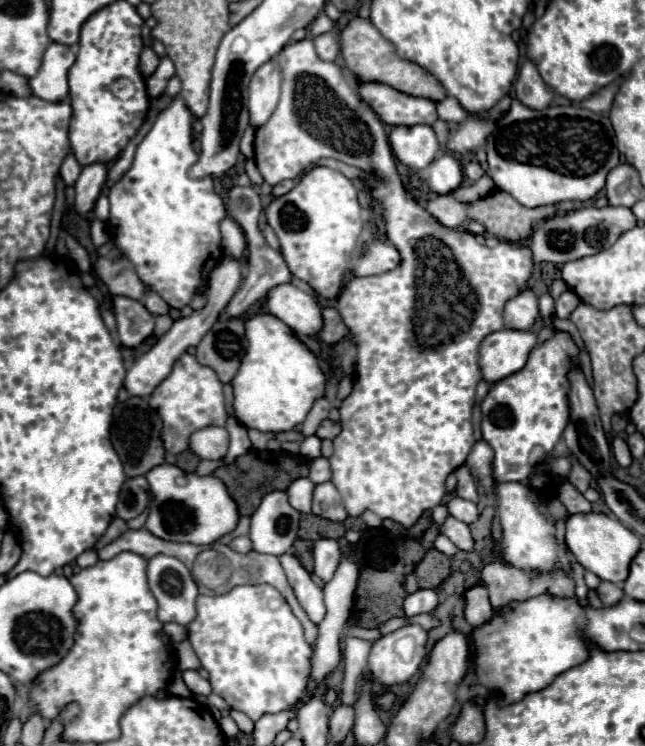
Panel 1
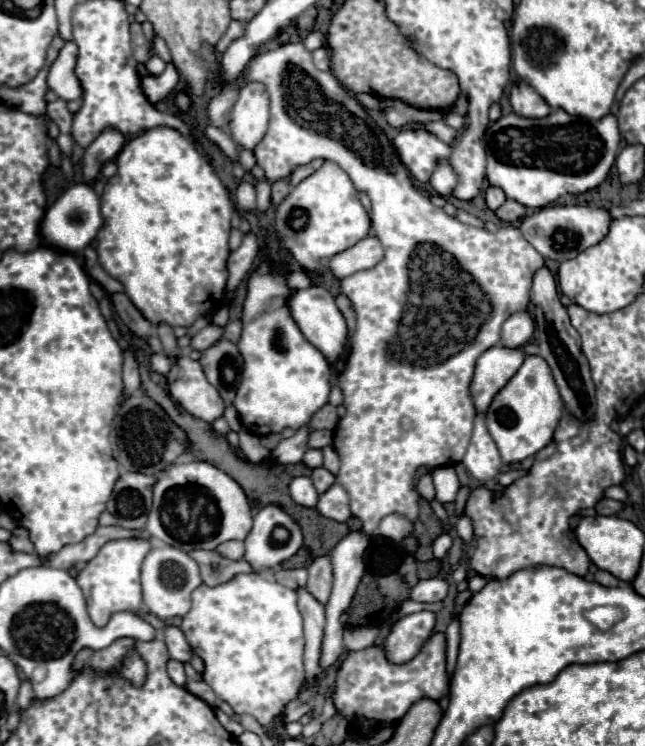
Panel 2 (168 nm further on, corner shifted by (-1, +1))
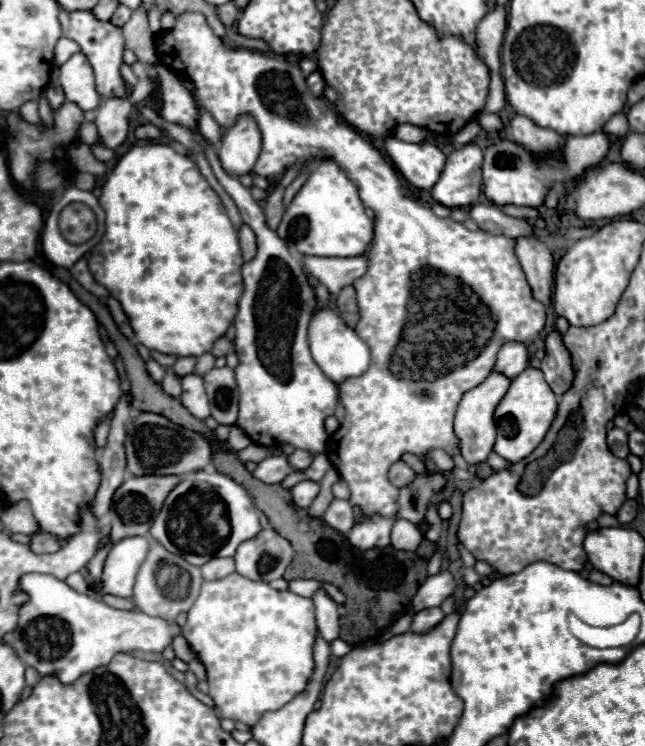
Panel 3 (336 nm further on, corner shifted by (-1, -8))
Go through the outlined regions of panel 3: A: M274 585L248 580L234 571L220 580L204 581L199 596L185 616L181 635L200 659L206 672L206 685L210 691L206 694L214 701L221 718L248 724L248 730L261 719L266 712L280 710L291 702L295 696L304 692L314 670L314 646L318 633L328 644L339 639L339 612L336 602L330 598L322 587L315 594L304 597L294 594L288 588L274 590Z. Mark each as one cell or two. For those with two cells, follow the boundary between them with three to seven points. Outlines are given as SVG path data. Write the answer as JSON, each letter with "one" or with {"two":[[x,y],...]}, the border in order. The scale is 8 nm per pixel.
{"A":{"two":[[311,598],[314,607],[316,630],[318,632]]}}

